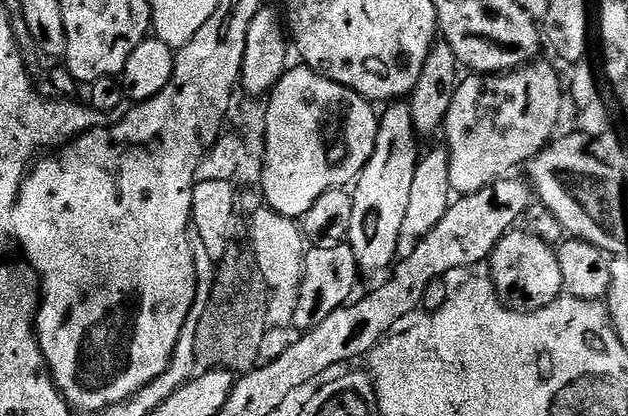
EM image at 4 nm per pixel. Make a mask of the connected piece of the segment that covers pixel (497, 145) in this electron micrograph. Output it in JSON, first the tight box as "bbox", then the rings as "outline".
{"bbox":[444,61,563,197],"outline":[[[534,61],[529,65],[521,68],[520,73],[506,73],[501,77],[495,78],[494,83],[491,87],[482,88],[483,80],[478,77],[470,77],[470,80],[459,82],[455,92],[454,100],[452,105],[448,109],[446,114],[446,122],[444,124],[444,136],[446,135],[446,142],[444,142],[444,147],[449,152],[450,158],[450,188],[449,190],[453,192],[455,196],[458,197],[469,197],[475,195],[478,191],[482,191],[486,187],[489,187],[491,183],[503,178],[513,167],[518,167],[523,163],[523,165],[529,164],[533,160],[534,156],[538,154],[539,151],[543,150],[551,142],[552,136],[550,134],[554,131],[554,126],[558,123],[558,114],[563,114],[562,107],[562,97],[563,92],[558,91],[558,75],[549,67],[548,64],[542,63],[543,61]]]}

